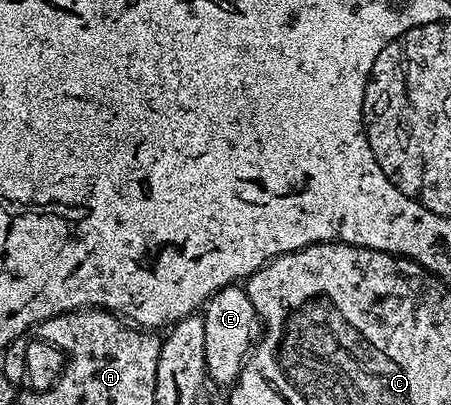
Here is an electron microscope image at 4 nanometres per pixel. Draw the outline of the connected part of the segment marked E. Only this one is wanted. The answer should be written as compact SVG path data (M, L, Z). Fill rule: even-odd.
M230 285L221 288L204 304L203 318L207 337L205 370L208 378L212 382L214 379L217 383L236 384L237 378L241 376L241 370L245 368L246 358L254 346L255 336L259 331L255 305L251 305L251 297L247 297L244 286Z

